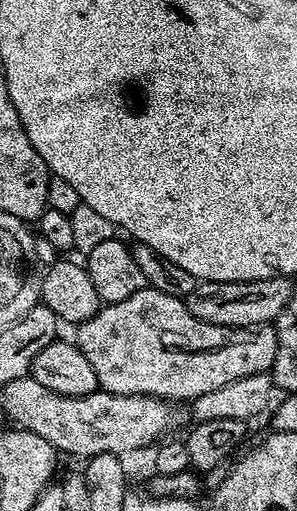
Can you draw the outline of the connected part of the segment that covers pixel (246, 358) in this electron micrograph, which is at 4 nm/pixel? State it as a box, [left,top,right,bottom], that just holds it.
[74,286,278,402]

